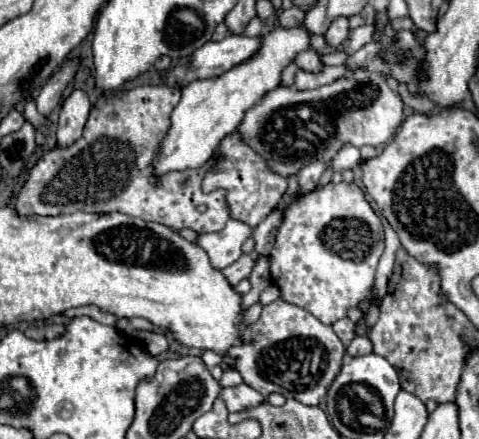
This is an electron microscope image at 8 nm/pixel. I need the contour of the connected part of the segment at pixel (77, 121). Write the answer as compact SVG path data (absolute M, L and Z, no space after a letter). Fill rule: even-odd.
M75 89L61 105L59 123L57 123L57 147L69 147L79 139L87 123L91 103L85 91Z

